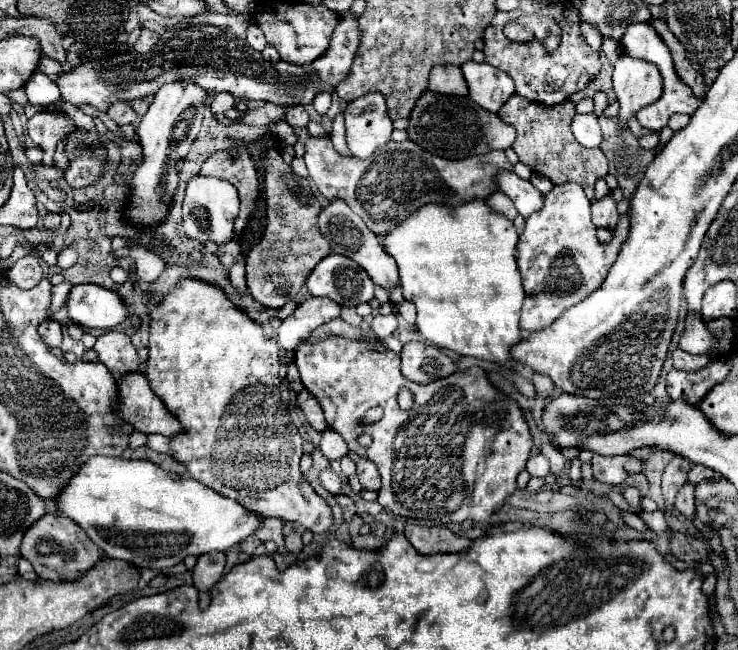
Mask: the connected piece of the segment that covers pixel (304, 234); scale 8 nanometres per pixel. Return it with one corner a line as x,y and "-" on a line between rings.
266,148
264,154
268,222
260,244
256,244
246,256
246,284
256,302
266,308
282,308
284,302
300,292
314,266
330,252
330,246
318,232
316,218
322,208
316,202
308,180
298,176
290,164
282,160
276,148

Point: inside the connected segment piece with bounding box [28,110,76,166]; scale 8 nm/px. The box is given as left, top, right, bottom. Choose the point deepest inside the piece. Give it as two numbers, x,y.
45,128

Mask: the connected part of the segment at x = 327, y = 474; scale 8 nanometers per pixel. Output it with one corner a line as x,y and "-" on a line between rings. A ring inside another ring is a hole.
326,468
322,474
320,474
320,482
322,482
322,486
328,490
328,492
332,492
334,496
338,496
338,494
344,494
342,492
342,480
340,480
340,476
332,470
332,468

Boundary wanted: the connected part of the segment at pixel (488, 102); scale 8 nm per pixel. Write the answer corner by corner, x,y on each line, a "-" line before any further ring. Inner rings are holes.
474,60
460,66
468,82
470,98
488,112
498,112
500,106
514,94
514,82
510,76
490,64
478,64

